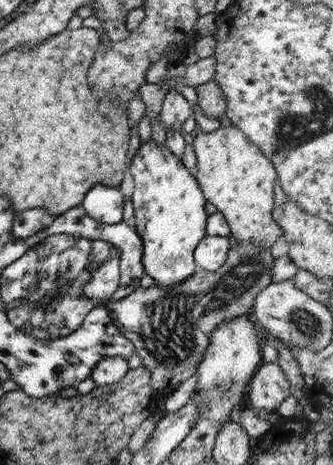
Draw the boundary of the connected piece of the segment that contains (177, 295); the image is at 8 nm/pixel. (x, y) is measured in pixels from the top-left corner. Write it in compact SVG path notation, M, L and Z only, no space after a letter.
M232 243L224 263L214 271L195 269L194 273L183 282L170 286L152 284L147 288L136 288L116 302L106 302L103 306L114 319L118 332L130 342L140 358L143 367L150 373L150 387L159 395L175 389L181 381L188 379L196 372L196 367L203 358L210 342L212 331L228 319L249 314L256 294L271 282L271 269L275 258L270 248L249 244Z

